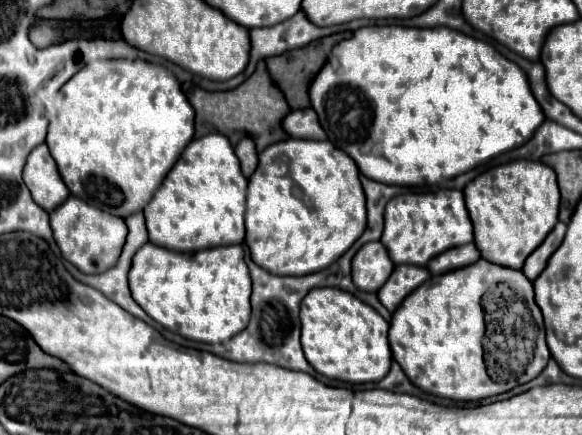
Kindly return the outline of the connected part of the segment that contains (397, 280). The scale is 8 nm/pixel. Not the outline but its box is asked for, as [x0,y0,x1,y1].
[379,265,429,313]

